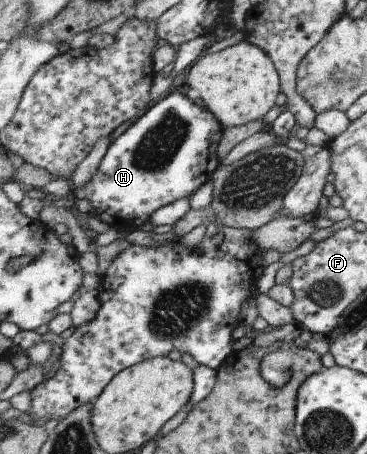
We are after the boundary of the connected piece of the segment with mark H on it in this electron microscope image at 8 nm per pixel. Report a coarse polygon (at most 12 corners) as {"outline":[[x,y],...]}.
{"outline":[[180,89],[108,146],[74,201],[123,231],[193,197],[225,129]]}

